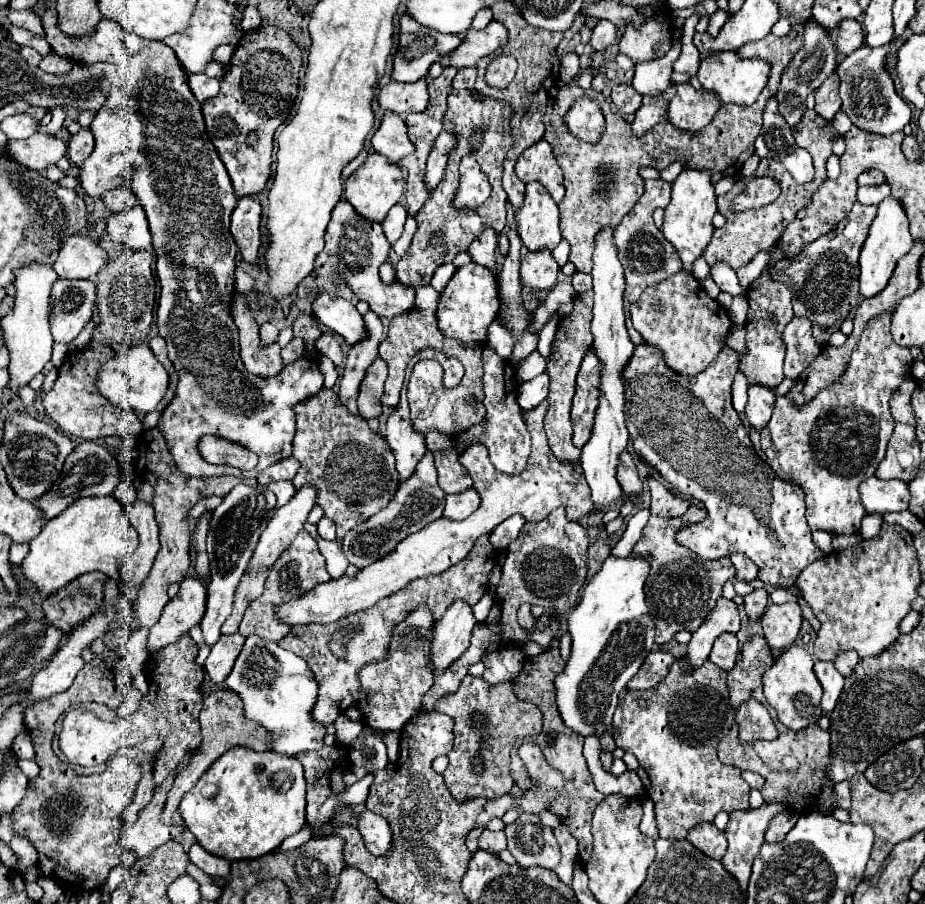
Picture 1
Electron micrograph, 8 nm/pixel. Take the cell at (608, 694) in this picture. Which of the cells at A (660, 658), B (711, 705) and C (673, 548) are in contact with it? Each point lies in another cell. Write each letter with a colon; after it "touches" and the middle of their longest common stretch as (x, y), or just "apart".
A: touches (639, 667)
B: touches (616, 705)
C: touches (645, 595)

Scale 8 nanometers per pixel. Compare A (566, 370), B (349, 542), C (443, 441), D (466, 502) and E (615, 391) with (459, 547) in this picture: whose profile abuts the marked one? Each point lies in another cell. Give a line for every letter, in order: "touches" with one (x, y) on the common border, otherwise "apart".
A: touches (547, 438)
B: touches (401, 540)
C: touches (465, 468)
D: touches (471, 513)
E: touches (587, 485)

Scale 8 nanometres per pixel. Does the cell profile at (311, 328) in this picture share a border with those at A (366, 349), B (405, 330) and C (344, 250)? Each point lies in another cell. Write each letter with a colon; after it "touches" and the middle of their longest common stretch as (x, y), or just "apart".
A: apart
B: apart
C: apart

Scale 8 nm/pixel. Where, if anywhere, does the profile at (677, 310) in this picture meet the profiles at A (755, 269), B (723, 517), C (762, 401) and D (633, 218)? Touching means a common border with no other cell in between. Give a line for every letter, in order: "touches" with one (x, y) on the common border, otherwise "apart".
A: apart
B: touches (676, 370)
C: apart
D: touches (655, 283)

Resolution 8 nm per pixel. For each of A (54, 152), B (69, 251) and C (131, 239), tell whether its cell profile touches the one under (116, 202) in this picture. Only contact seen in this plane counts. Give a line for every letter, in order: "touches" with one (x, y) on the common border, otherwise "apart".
A: apart
B: apart
C: touches (125, 209)

